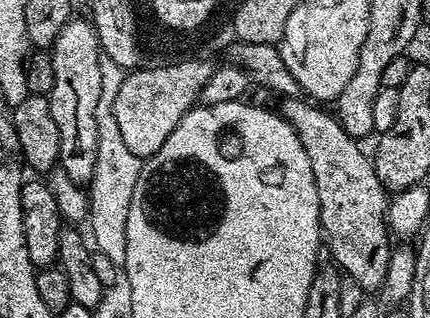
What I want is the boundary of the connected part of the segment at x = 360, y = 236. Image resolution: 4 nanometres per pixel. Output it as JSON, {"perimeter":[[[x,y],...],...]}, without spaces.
{"perimeter":[[[284,98],[279,101],[278,111],[284,120],[298,134],[310,158],[310,170],[314,170],[314,186],[318,186],[320,199],[320,226],[326,248],[332,251],[335,263],[347,279],[358,282],[365,290],[379,289],[386,278],[386,266],[390,262],[393,245],[388,244],[390,229],[388,225],[389,193],[382,186],[376,168],[371,162],[369,153],[359,148],[357,137],[351,136],[335,115],[323,112],[323,107],[304,98]]]}

